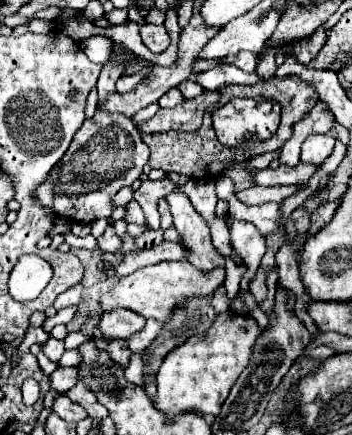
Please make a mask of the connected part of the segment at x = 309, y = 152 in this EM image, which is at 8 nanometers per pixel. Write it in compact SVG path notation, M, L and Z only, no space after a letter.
M310 135L304 145L302 145L302 163L312 163L312 165L322 165L328 155L334 149L334 137L330 135Z

